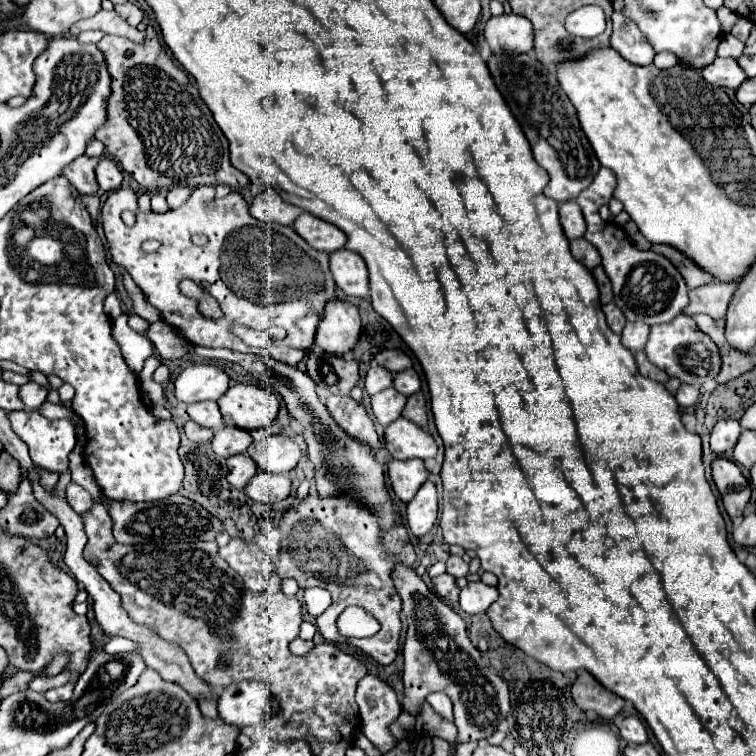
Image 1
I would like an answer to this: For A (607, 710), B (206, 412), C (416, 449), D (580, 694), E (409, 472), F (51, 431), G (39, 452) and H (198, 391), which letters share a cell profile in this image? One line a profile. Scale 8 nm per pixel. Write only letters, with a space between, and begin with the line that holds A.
A D
B
C
E
F G
H

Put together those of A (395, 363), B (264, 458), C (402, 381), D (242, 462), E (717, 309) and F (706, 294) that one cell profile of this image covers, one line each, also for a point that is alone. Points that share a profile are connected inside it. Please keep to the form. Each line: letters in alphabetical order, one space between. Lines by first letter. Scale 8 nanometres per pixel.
A
B
C
D
E F

